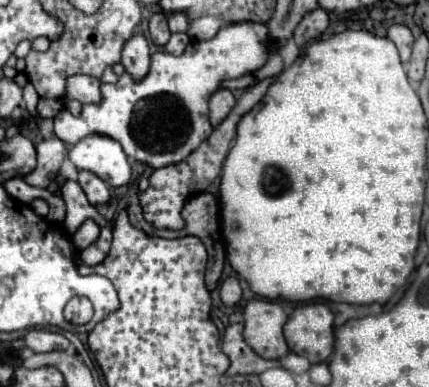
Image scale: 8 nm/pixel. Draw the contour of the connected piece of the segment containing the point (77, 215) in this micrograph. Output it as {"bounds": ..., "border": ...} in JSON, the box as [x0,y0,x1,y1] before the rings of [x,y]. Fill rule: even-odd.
{"bounds":[60,181,104,234],"border":[[[66,181],[60,191],[62,191],[62,199],[66,201],[64,227],[68,234],[76,233],[78,227],[86,219],[94,219],[96,223],[104,223],[104,217],[96,211],[94,205],[90,205],[90,201],[86,199],[82,187],[76,181]]]}

